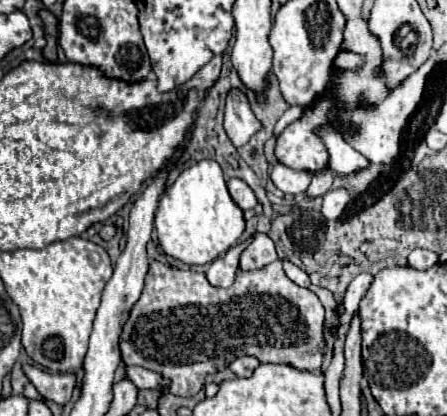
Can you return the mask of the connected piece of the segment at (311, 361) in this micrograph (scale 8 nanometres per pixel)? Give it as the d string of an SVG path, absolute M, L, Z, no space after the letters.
M153 260L149 264L149 272L147 272L147 278L145 278L145 288L141 292L141 298L137 300L137 304L131 308L129 312L129 320L125 322L123 326L123 332L121 332L121 338L119 338L119 348L121 348L121 360L129 366L129 364L135 364L135 366L143 366L151 372L157 372L161 374L163 378L167 378L171 384L167 388L167 392L175 394L175 396L195 396L203 384L205 384L205 378L209 374L217 374L221 372L223 368L227 368L235 358L241 358L241 356L255 356L261 364L289 364L297 370L307 370L307 372L319 372L321 370L321 364L323 364L323 346L325 346L325 338L323 338L323 326L325 326L325 310L319 302L319 298L309 290L309 288L301 288L297 286L295 282L291 282L285 272L283 272L283 264L281 260L275 260L271 264L267 264L265 268L261 270L237 270L237 276L235 276L235 282L229 286L229 288L217 288L217 286L211 286L207 276L203 272L191 272L191 270L179 270L179 268L171 268L159 260Z

